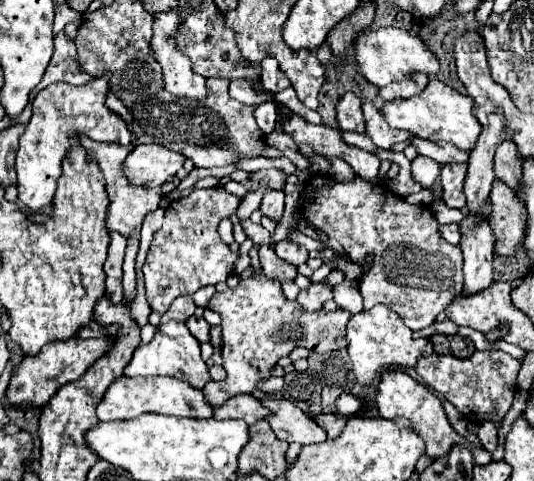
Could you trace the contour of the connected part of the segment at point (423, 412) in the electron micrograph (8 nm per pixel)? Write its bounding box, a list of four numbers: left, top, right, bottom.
[375,371,467,459]

